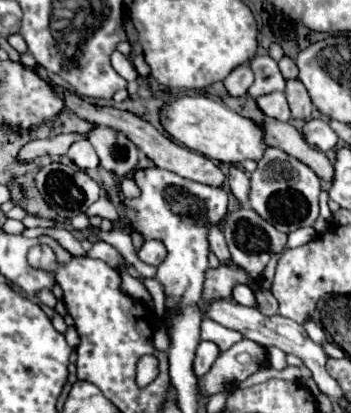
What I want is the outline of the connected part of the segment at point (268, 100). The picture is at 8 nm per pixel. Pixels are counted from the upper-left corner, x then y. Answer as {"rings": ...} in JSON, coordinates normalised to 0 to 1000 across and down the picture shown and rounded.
{"rings":[[[781,220],[781,225],[764,225],[764,230],[735,235],[729,245],[735,245],[735,259],[741,259],[764,283],[781,283],[781,288],[792,288],[792,293],[826,293],[826,264],[821,264],[821,249],[815,249],[809,225]]]}

